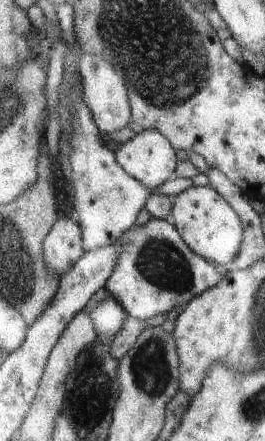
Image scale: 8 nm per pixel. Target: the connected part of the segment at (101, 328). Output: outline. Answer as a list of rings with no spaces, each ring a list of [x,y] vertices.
[[[111,294],[91,312],[91,317],[95,321],[101,338],[109,337],[114,341],[117,335],[123,332],[129,313],[123,304]]]

